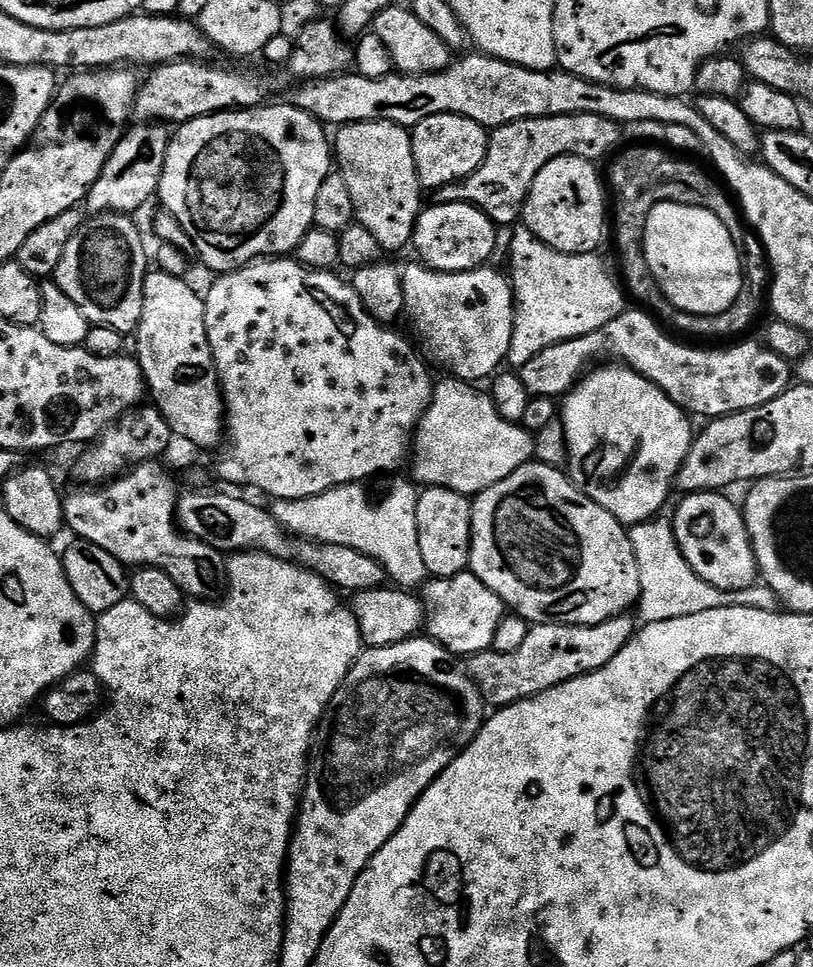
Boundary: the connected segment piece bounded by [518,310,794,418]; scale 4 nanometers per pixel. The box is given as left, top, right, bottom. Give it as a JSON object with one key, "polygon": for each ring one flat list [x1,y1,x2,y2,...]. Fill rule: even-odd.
{"polygon":[[625,310,618,318,606,322,602,330,594,330,594,334,558,342,554,346,546,346,542,354,534,354,526,366,518,369,522,386,526,386,529,397,567,396,597,362,619,362,625,368,632,368,640,376,654,382,654,386,661,388,679,408,693,417,729,416,762,406,778,398,778,394,793,383,793,365,763,343,736,342,731,346,691,348,688,344,671,340,647,311,636,311,640,312]]}

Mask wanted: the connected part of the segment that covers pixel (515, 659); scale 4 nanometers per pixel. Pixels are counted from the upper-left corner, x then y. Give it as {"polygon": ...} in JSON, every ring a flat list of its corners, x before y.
{"polygon":[[628,614,615,616,601,624,553,624,549,622,529,627,526,638,522,641,522,646,518,646,518,650,513,652,489,650,480,653,479,656,471,657,470,675,480,688,481,696,489,705,503,706,516,704,519,700,530,700,539,692,557,688,568,680,586,676,589,672,596,672,602,666,609,664,618,654,618,650,622,650,622,646,626,646,626,642,630,642,630,638,637,631,637,621,635,619,632,621,630,617,631,615]]}

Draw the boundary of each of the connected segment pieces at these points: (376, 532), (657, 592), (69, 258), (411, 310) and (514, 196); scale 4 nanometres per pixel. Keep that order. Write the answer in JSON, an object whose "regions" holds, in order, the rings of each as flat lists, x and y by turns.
{"regions":[[[408,478,394,481,381,504,372,504,371,498,362,489,360,484,343,484,308,500,277,500,270,511,293,536,320,542,325,539,324,532,332,532,331,539,335,544,350,546,374,558,391,579,392,576,396,579,393,581,397,585,419,585,426,576,426,562,422,562,422,554,418,550,416,515,420,492,417,485]],[[653,518,645,524,633,524,628,528,630,546,634,550,634,558,638,562,638,582,640,583,639,619,644,624,654,622,670,622,670,618,687,618,689,614,703,614,706,610,718,610,730,606,742,606,767,612,781,611,782,605,778,594,770,590,763,582,757,582,751,588,727,592,710,586,686,562,680,552,676,535,672,529,671,519]],[[101,212,70,238,54,277,62,294,86,314,89,325,125,334,135,333,142,318,144,280,150,271,150,252,144,249,140,228,131,215]],[[413,262,403,265,402,271,404,316,416,331,419,351,433,365,436,363,438,367,445,368,449,377,469,382,487,381,495,377,501,367,499,364,503,365,507,361,516,317,516,301,512,299,509,277,505,273,503,276,502,273,495,272,492,266,475,268,469,272,435,272,419,262]],[[598,114,547,116,493,128,488,137,488,153,482,166,478,166,478,170,474,170,474,174,465,180,439,189,435,193,435,203,472,204,482,209,497,226,515,225,521,219,530,186,546,162,559,156,577,156,583,160,600,162,607,152,615,153,621,147,620,132,621,125,610,118,598,118]]]}

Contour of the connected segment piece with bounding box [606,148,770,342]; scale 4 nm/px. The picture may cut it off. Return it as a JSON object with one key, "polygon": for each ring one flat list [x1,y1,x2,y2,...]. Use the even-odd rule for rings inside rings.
{"polygon":[[636,148,633,152,623,152,621,151,615,157,617,160,612,164,612,173,606,176,606,180,610,185,611,207,612,204,616,207,614,248,616,252,624,248,624,251,618,254,618,266,621,272,619,275,622,277,622,284,627,295,631,299,633,296,640,303,637,305,643,306,649,313,655,314,665,325,673,324,680,332,689,332,692,336,701,336,704,339,701,341,728,342,733,338,743,337,740,335,759,318,760,311,763,308,765,311,766,308,766,293,770,288,770,268,763,255,752,256,749,260,747,257,742,268,744,285,740,288,738,298,734,298,731,306,713,316,695,318,690,318,688,313,675,308,665,298,663,290,654,277,648,280,648,275,652,271,650,266,644,268,646,258,628,260,628,252,636,252,636,228,641,228,647,222,650,210,659,204,689,204,695,208,710,210,710,214,719,218,722,226,726,226,726,230,730,230,730,234,737,242,743,241,746,224,734,203,733,197,715,179,712,181,698,165,691,164,688,160,679,160,678,157,671,156,670,153,663,152,660,148]]}

